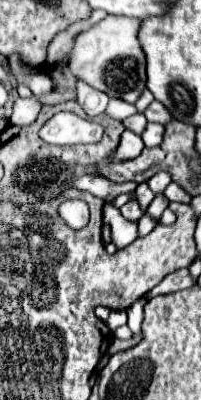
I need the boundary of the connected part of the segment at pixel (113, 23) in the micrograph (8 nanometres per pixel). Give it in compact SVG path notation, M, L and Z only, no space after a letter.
M107 16L81 32L67 56L67 68L77 80L105 92L109 98L121 98L135 104L145 90L145 60L137 40L139 20L127 16Z

